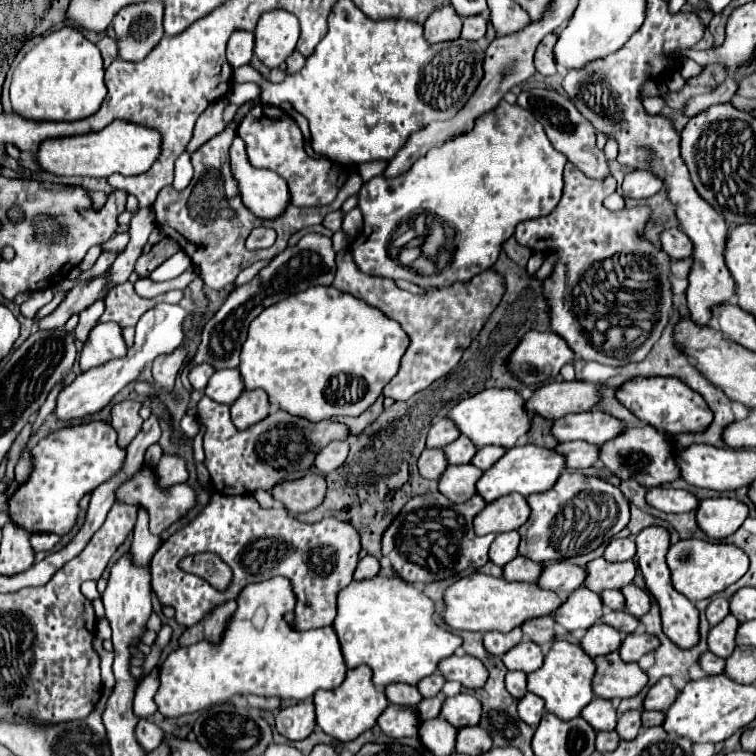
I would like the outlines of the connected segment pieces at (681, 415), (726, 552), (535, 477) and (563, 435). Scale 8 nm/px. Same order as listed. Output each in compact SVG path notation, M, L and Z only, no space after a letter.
M633 377L615 389L615 399L647 425L671 435L683 431L701 431L713 419L705 399L677 377Z
M691 537L691 539L683 539L669 547L667 565L671 569L673 587L681 595L685 595L691 603L695 603L739 581L749 569L749 557L745 555L745 551L741 551L741 547L733 543L711 543L711 541Z
M531 443L517 445L509 449L489 471L481 475L481 481L477 481L477 493L487 503L509 493L521 493L523 497L527 497L531 493L541 493L541 491L551 489L563 469L565 469L563 455L557 455L553 449L543 449Z
M599 409L565 415L561 419L555 419L551 425L551 433L559 443L581 439L593 445L601 445L621 431L623 423Z

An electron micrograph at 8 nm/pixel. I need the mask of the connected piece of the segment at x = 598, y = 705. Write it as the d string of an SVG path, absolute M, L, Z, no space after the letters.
M595 697L589 707L581 711L581 717L595 729L595 731L611 731L617 725L617 713L611 701Z

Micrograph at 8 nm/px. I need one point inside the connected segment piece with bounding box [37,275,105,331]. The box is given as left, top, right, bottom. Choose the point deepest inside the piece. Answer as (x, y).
(82, 296)

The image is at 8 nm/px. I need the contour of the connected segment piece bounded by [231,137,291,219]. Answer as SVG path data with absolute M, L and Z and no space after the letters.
M235 137L231 145L231 169L239 181L239 193L245 203L261 219L277 219L289 207L289 187L285 179L267 171L255 169L245 155L245 141Z

